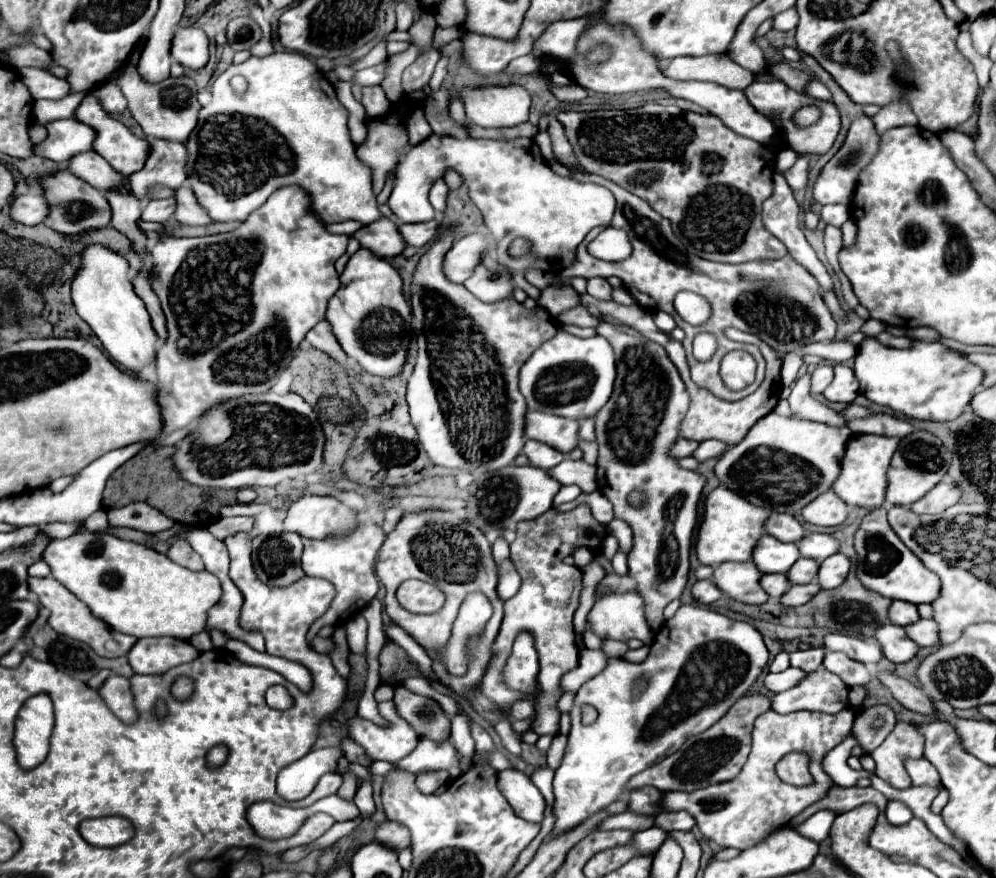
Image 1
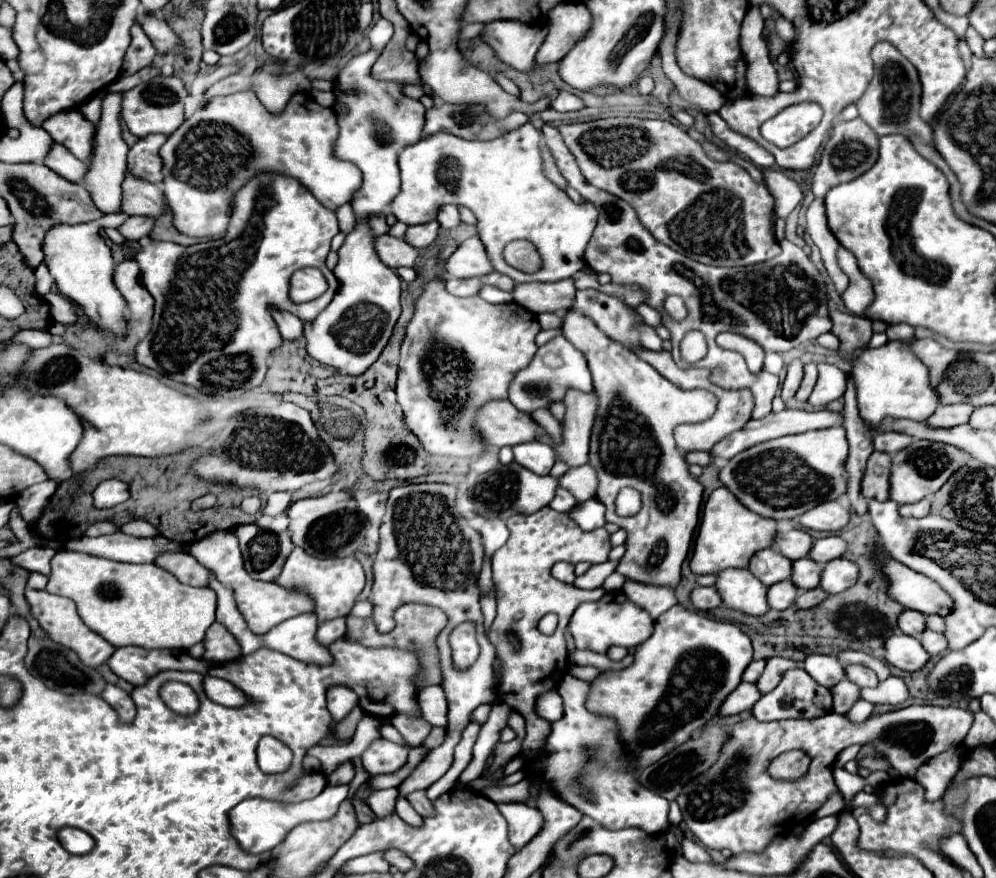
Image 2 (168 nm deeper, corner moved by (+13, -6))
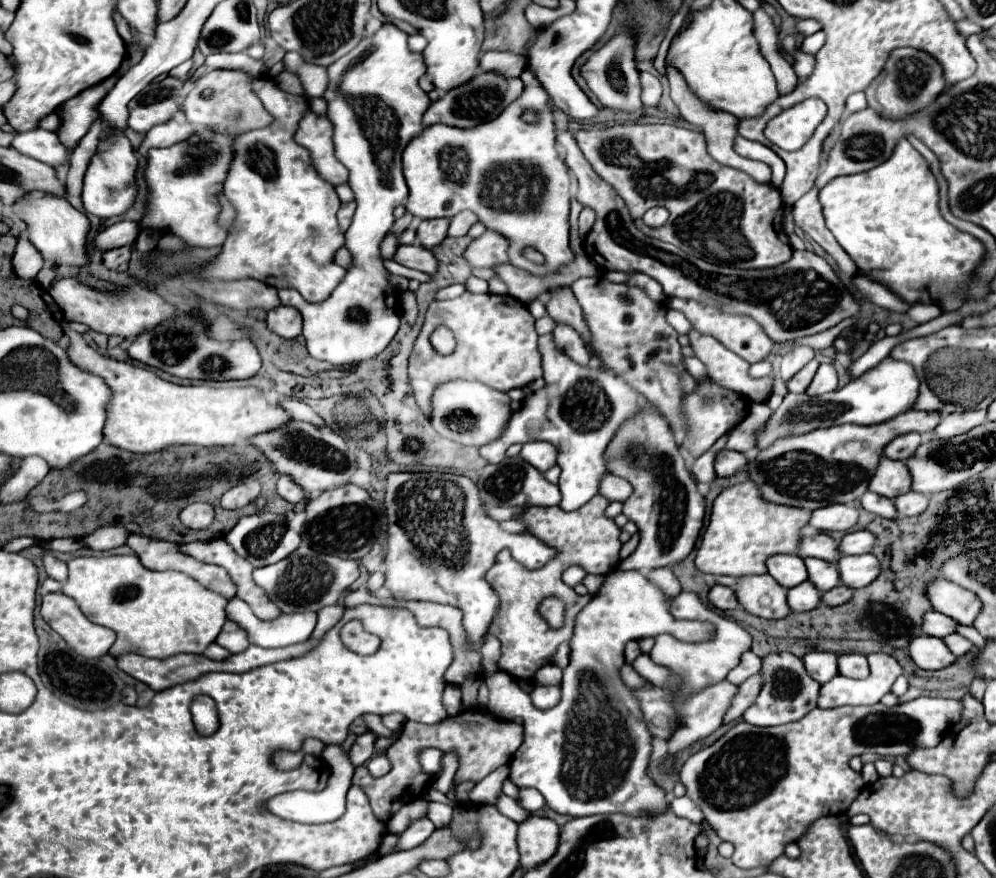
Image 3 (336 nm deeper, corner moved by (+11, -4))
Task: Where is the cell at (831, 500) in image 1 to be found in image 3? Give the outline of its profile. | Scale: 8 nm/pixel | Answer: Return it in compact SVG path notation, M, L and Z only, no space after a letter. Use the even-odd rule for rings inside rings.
M830 504L810 516L810 526L822 532L846 532L858 522L858 510L850 504Z

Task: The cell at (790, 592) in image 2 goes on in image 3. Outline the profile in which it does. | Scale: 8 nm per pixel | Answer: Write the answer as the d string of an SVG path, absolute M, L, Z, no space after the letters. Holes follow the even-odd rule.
M806 580L806 582L790 588L786 594L786 600L794 612L804 612L804 610L816 608L820 604L820 592L814 588L814 584L810 584Z

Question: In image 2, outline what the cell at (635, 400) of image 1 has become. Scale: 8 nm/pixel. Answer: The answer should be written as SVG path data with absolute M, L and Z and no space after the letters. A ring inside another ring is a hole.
M576 308L568 310L568 314L564 314L562 318L562 334L578 350L584 352L594 378L594 390L600 400L590 442L590 466L598 472L598 500L606 506L606 520L616 522L628 532L626 554L622 556L616 572L620 572L628 580L676 588L676 584L680 582L680 566L690 550L690 542L698 526L704 486L690 476L688 462L684 462L684 456L678 452L672 430L680 422L708 420L716 410L716 396L708 390L680 390L662 374L656 374L656 370L652 370L652 366L648 366L636 354L628 354L628 350L622 348L618 342L606 338L606 334L602 334L596 324L588 316L580 314ZM624 486L636 488L642 494L642 508L632 518L622 518L614 512L614 500Z

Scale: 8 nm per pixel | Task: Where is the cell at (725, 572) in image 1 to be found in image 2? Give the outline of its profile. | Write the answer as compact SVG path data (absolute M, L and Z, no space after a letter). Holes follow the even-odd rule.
M728 568L718 574L716 590L722 596L722 602L750 616L760 616L770 610L766 594L768 586L764 586L748 568Z

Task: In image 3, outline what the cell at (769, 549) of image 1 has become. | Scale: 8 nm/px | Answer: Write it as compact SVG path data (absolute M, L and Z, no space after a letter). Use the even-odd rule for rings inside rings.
M794 554L770 556L766 560L766 568L768 568L768 574L784 588L792 588L808 578L804 560L800 556L794 556Z

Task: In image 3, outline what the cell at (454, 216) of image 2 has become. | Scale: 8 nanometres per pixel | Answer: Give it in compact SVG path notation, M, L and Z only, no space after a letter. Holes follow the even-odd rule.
M462 210L456 216L450 218L450 228L448 228L448 236L462 236L470 230L470 226L476 222L476 214L470 210Z

